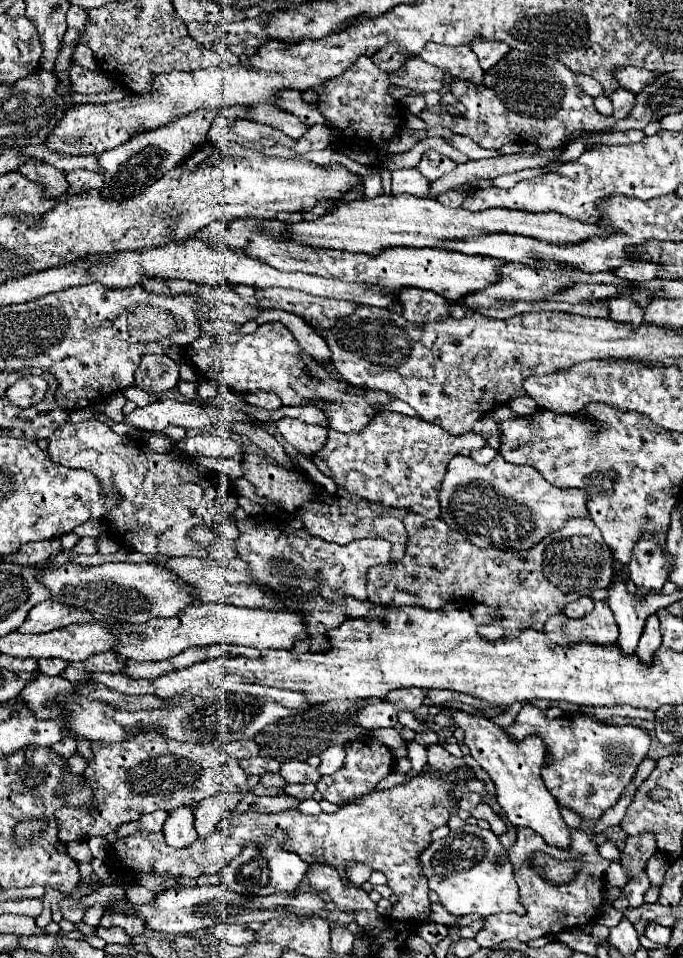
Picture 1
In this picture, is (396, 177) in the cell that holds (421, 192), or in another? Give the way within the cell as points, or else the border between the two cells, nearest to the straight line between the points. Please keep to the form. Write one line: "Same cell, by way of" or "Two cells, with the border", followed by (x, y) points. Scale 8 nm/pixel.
Same cell, by way of (411, 178)

